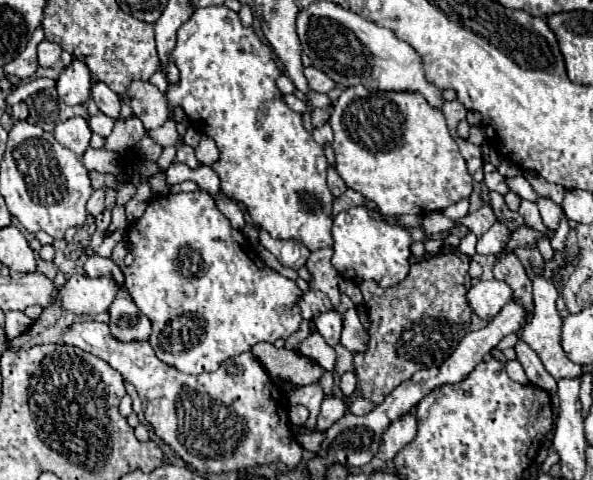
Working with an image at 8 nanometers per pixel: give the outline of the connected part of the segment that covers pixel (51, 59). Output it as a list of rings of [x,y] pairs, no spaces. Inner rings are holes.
[[[43,40],[41,44],[39,44],[39,48],[37,48],[37,54],[39,54],[39,66],[45,66],[45,68],[49,68],[49,66],[55,66],[57,62],[59,62],[59,58],[61,58],[61,46],[55,46],[53,42],[47,42],[47,40]]]

